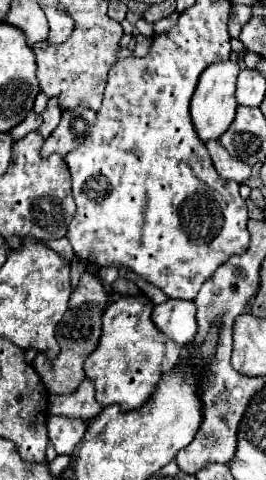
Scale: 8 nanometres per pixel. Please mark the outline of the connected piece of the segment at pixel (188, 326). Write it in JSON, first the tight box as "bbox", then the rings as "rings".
{"bbox":[153,299,197,347],"rings":[[[169,299],[153,309],[153,323],[181,347],[195,339],[197,307],[193,301]]]}

